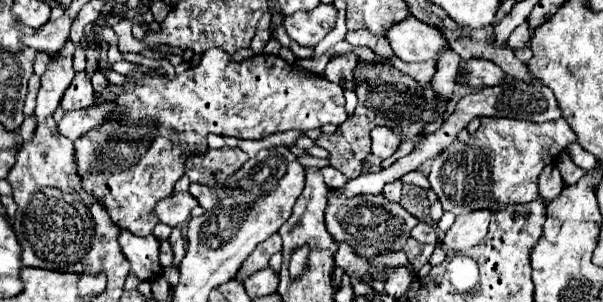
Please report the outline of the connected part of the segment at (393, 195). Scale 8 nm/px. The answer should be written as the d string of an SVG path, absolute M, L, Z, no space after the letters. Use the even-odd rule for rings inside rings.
M394 180L394 182L386 184L382 192L384 192L384 196L386 196L388 200L398 202L398 200L400 200L400 190L402 190L402 182L400 182L400 180Z

